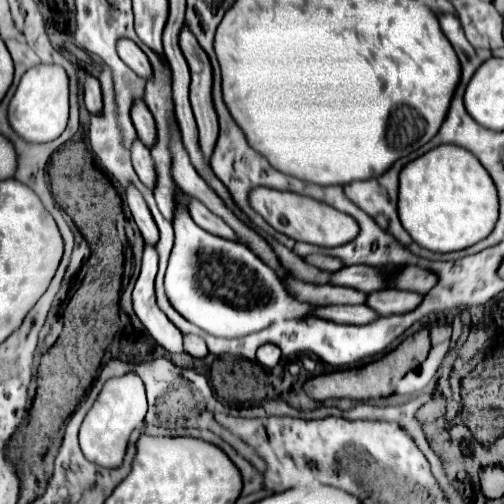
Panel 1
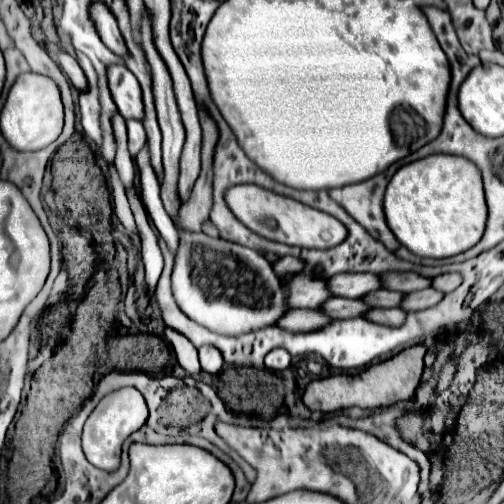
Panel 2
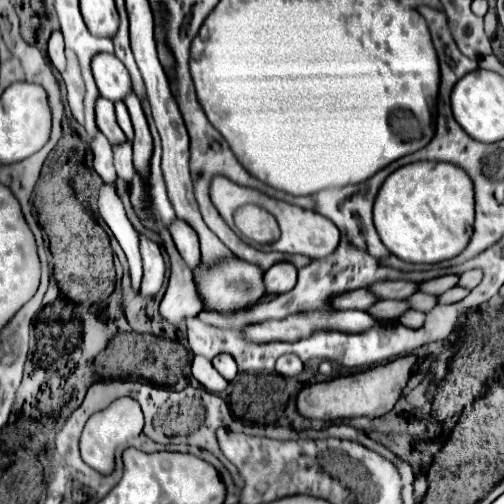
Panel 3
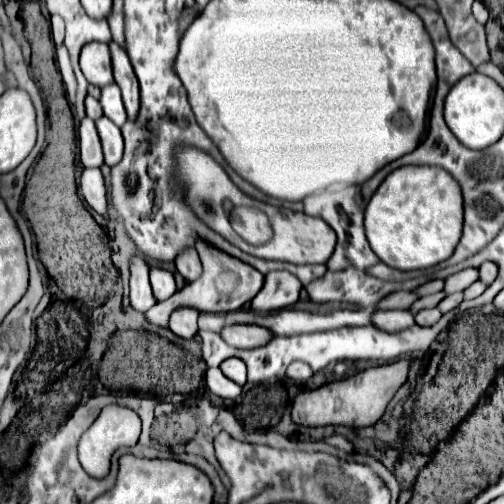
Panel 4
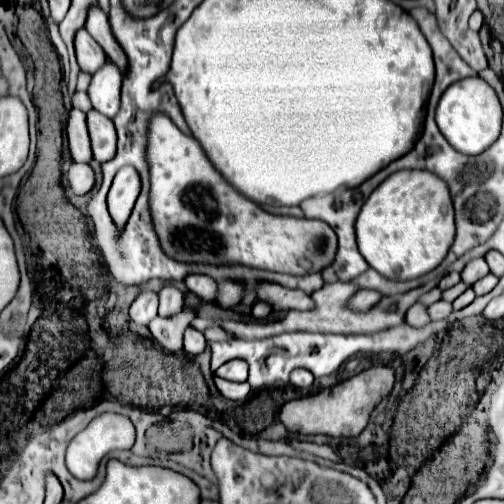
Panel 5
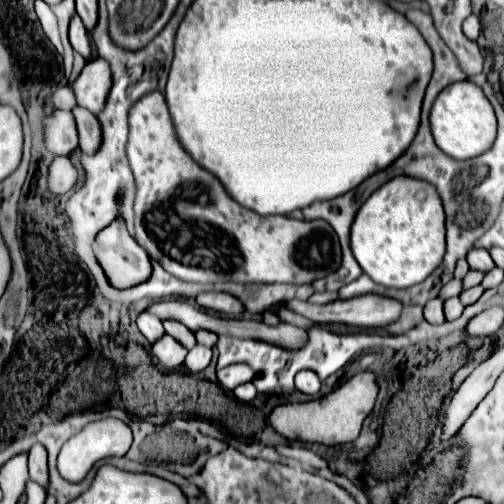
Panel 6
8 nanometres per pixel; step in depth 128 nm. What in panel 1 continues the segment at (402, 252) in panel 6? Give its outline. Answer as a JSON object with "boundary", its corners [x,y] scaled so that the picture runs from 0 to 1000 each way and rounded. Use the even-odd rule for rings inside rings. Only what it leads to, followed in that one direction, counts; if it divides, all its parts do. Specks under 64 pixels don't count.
{"boundary":[[[869,290],[794,341],[790,429],[825,484],[857,500],[921,496],[964,472],[988,437],[988,393],[976,353],[940,306],[913,290]]]}

